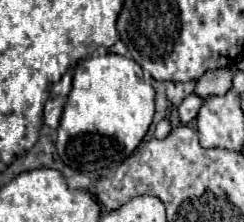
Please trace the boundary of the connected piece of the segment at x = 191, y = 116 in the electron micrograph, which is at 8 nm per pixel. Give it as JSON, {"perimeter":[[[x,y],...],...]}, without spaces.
{"perimeter":[[[196,93],[188,95],[188,97],[178,105],[180,121],[182,121],[182,123],[190,123],[190,121],[194,121],[196,115],[198,115],[198,109],[202,107],[202,101],[204,101],[204,97],[200,97],[200,95],[196,95]]]}

